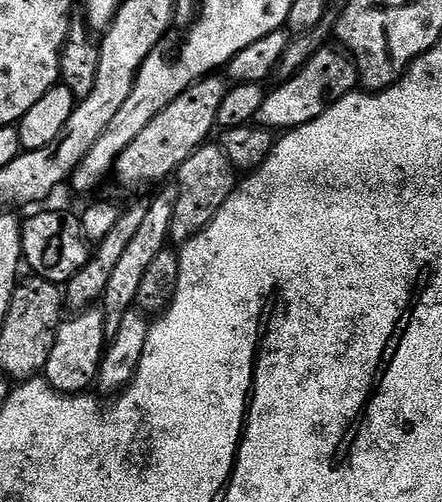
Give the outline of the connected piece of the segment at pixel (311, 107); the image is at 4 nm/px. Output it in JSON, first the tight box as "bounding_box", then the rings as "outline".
{"bounding_box":[257,49,357,132],"outline":[[[331,49],[319,50],[301,72],[294,74],[287,82],[279,82],[276,90],[267,90],[267,99],[265,104],[261,104],[257,119],[258,125],[272,132],[295,130],[317,120],[317,116],[321,116],[338,98],[356,89],[357,67],[354,61],[342,49]]]}

